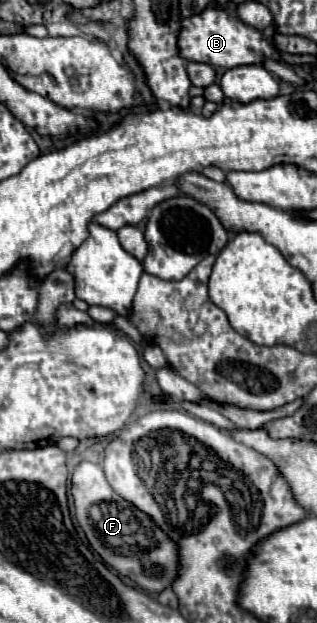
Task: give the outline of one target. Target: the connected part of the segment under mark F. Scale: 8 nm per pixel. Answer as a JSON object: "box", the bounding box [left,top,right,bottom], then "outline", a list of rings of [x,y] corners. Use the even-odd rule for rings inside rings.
{"box":[71,464,177,592],"outline":[[[77,464],[71,482],[77,520],[85,530],[89,544],[103,558],[103,562],[149,592],[161,592],[163,588],[169,588],[177,576],[177,550],[173,542],[165,538],[165,532],[157,530],[155,522],[147,514],[141,514],[113,492],[99,464]]]}

